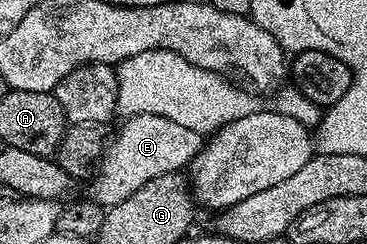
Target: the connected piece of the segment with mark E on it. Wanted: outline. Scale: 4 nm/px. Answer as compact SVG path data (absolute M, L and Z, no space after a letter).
M162 115L127 117L121 123L118 134L109 138L106 152L89 182L89 196L103 207L124 203L132 191L140 191L144 183L152 183L152 179L160 179L160 175L185 170L204 144L203 134L172 123L172 119Z

